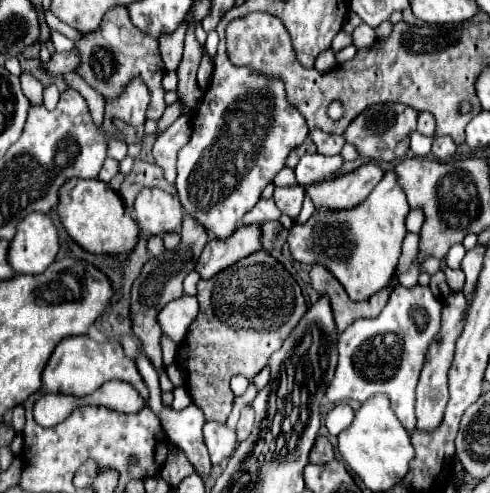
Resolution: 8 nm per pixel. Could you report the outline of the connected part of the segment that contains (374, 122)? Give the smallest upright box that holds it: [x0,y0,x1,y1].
[346,103,418,161]

